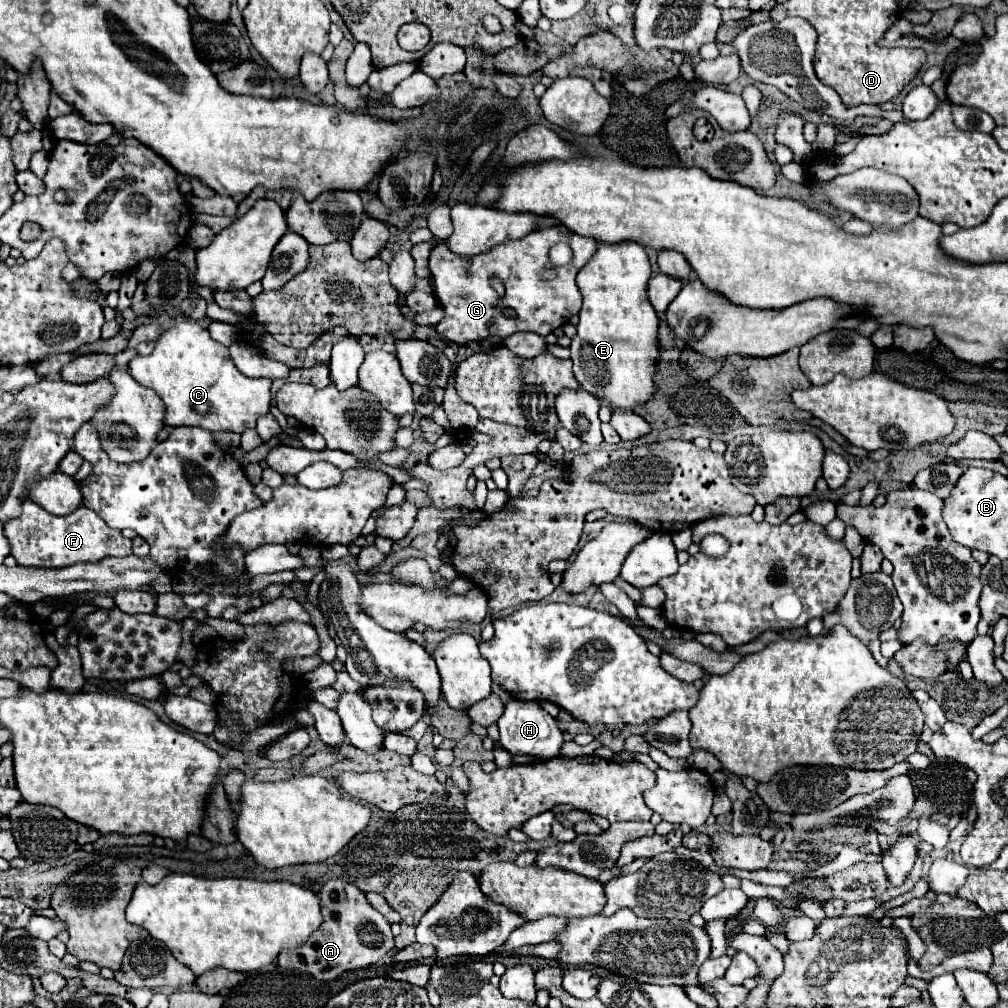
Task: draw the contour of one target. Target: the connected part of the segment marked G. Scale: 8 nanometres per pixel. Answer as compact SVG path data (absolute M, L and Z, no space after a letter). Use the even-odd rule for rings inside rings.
M564 225L546 227L536 233L528 233L522 239L494 245L494 249L488 253L480 253L470 259L458 257L448 249L446 241L440 241L432 249L428 265L434 295L444 309L444 319L436 325L436 331L458 345L482 341L488 335L498 335L504 339L522 331L532 331L546 337L554 329L566 325L570 317L578 315L582 309L582 293L576 285L576 273L594 255L596 245L596 239L576 235L570 229L564 229ZM558 241L566 241L572 247L574 259L564 267L556 267L556 277L552 281L544 281L540 273L546 269L550 247ZM494 277L504 285L504 297L492 289L490 281Z

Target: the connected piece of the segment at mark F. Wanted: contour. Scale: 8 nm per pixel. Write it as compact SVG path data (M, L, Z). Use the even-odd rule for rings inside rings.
M34 501L22 503L22 513L4 525L4 533L10 541L12 555L18 565L24 567L68 567L84 561L100 561L104 557L128 557L132 553L132 541L120 531L114 531L92 509L80 505L74 513L56 517L38 507Z

